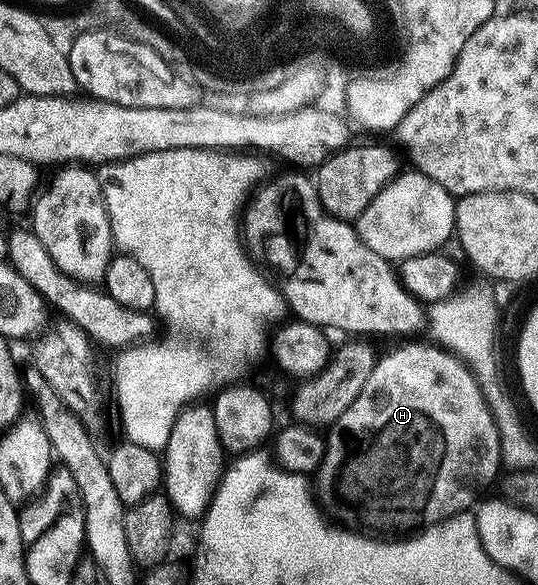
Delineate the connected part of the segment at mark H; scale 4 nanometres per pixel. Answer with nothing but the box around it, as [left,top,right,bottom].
[319,340,503,532]

